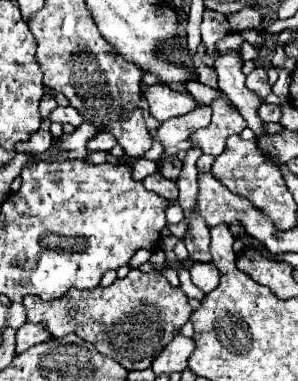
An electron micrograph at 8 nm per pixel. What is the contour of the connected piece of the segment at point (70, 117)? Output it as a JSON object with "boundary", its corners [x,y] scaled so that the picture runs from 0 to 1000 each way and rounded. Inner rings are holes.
{"boundary":[[[195,276],[188,286],[174,286],[174,297],[161,302],[168,318],[195,318],[195,323],[242,323],[248,333],[282,323],[282,307],[248,286],[248,281],[208,281]]]}

